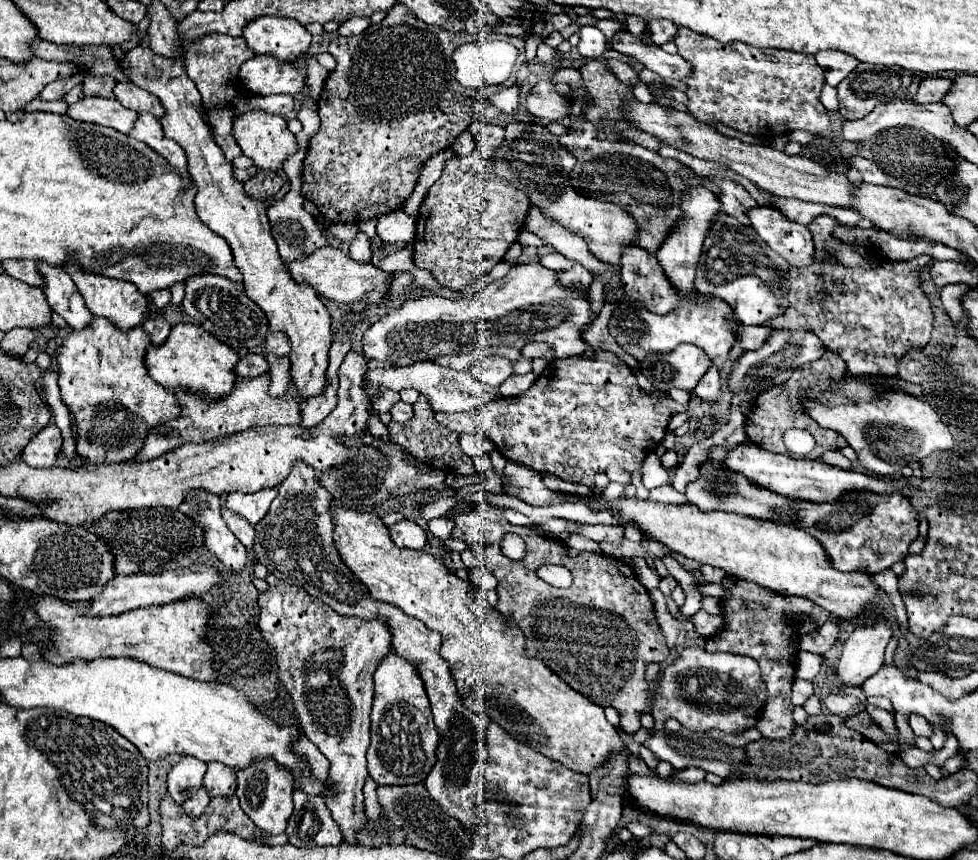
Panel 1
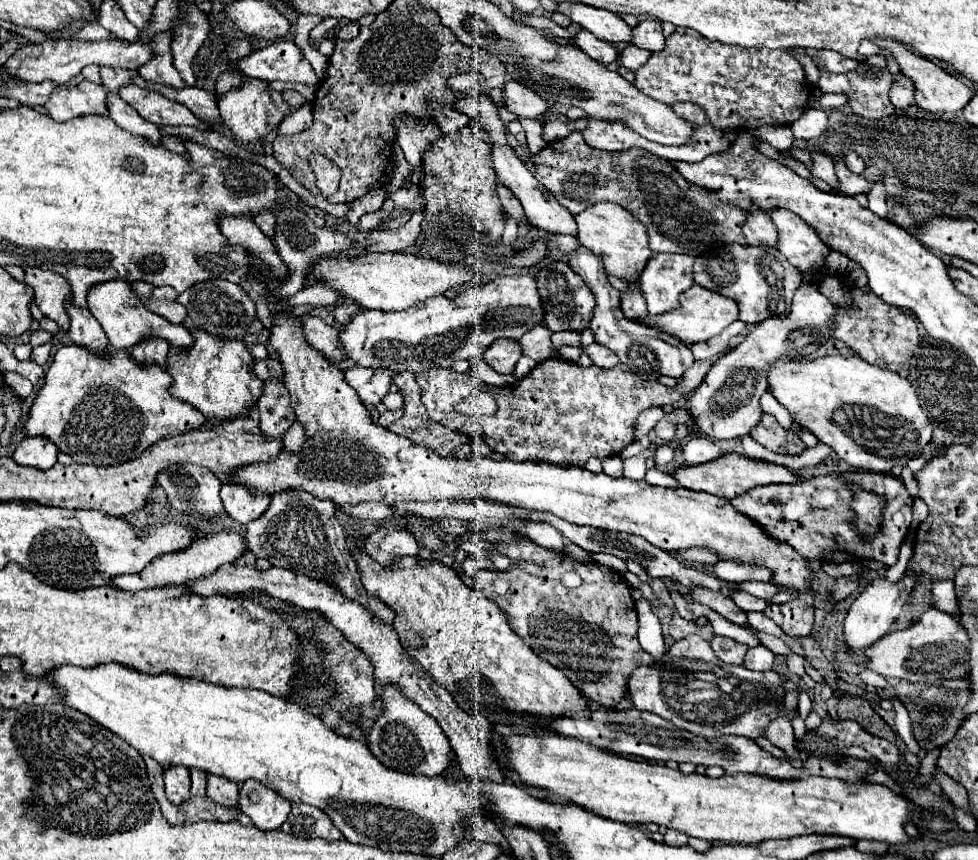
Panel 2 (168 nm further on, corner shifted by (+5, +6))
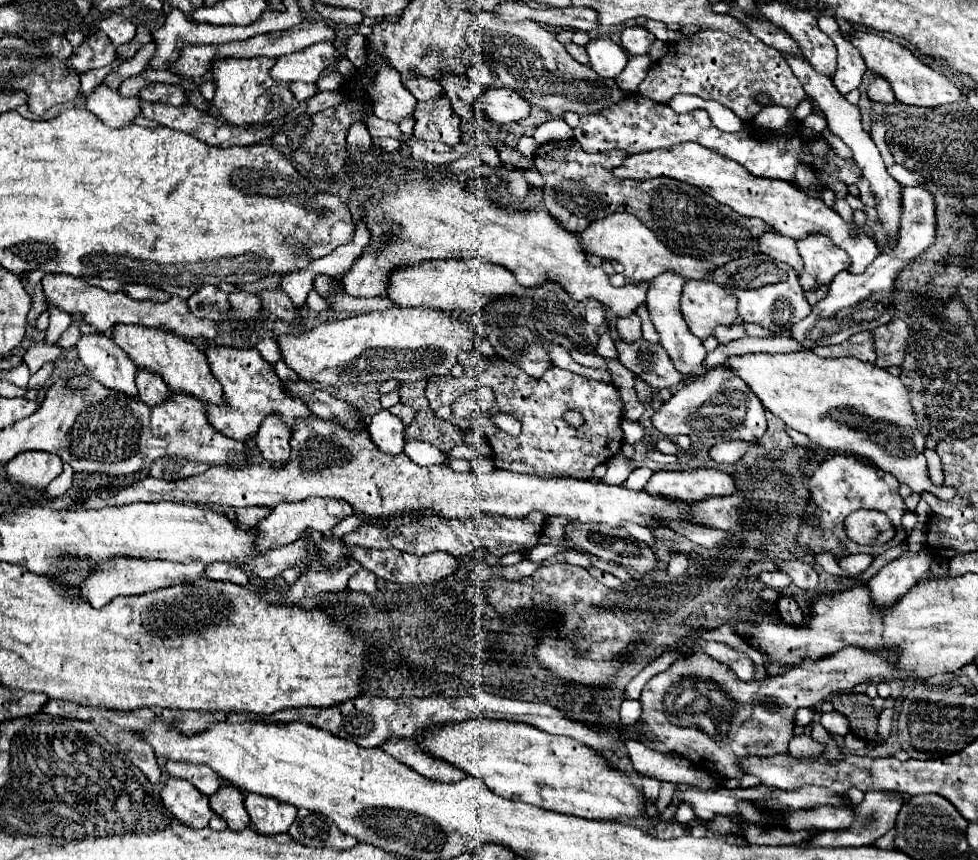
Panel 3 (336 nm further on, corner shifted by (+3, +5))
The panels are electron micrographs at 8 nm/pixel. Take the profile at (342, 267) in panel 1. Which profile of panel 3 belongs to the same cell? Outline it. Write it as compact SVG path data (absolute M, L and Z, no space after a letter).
M466 259L466 261L420 261L414 265L402 265L388 275L388 287L386 287L388 299L396 307L436 307L442 311L470 311L478 313L486 309L486 305L492 299L498 297L524 297L526 289L520 287L510 271L504 267L484 263L478 259Z

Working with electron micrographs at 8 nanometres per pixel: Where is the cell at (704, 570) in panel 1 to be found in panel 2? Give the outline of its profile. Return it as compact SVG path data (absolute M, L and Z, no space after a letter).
M722 560L714 566L714 574L724 582L744 582L744 580L762 580L772 582L772 570L756 564L742 564L736 560Z

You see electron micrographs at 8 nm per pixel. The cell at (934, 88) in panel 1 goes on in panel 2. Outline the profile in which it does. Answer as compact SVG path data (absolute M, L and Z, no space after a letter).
M896 78L890 90L890 102L896 108L906 108L914 104L914 86L908 78Z

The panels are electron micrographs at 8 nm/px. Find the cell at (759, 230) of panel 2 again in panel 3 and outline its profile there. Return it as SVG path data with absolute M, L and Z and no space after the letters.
M766 231L758 237L758 245L760 245L760 251L770 255L772 259L790 263L796 271L798 271L798 267L802 267L802 259L798 255L798 247L796 247L794 239Z

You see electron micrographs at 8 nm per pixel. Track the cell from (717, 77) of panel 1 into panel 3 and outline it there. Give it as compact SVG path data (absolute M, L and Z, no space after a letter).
M698 31L670 43L668 53L652 65L638 93L658 103L666 103L678 93L714 99L732 109L742 121L752 121L764 109L764 105L758 103L758 95L762 93L770 97L770 105L782 105L790 115L794 115L796 105L806 97L802 83L780 51L764 45L752 33L726 35L718 31Z

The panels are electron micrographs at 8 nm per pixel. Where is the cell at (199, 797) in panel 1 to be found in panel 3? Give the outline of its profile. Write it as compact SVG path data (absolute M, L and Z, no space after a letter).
M166 763L170 777L180 777L190 781L200 793L214 795L220 787L220 777L206 765L184 765L184 763Z

